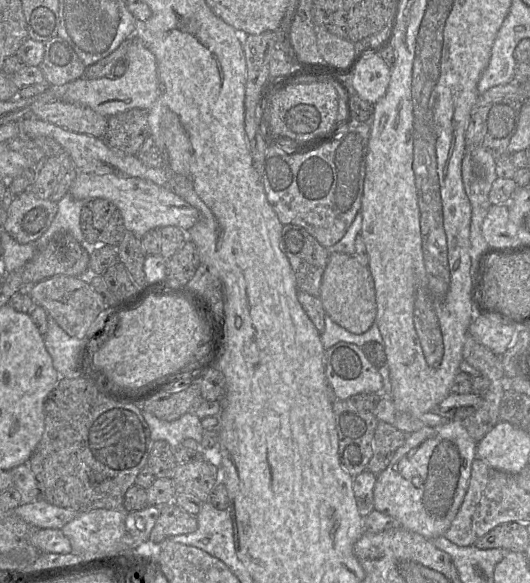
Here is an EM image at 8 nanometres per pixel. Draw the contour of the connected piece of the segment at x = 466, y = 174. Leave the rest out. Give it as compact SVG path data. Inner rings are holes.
M481 144L467 147L461 171L464 189L472 207L489 208L489 192L498 178L496 159Z

